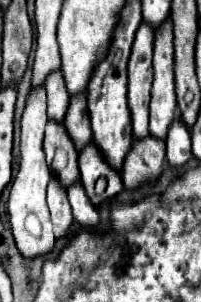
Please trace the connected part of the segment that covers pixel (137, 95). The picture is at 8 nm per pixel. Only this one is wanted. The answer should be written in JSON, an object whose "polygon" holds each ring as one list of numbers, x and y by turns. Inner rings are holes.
{"polygon":[[140,25,128,61,128,109,132,119,134,139,148,137,148,103,152,87,152,47,154,29]]}

